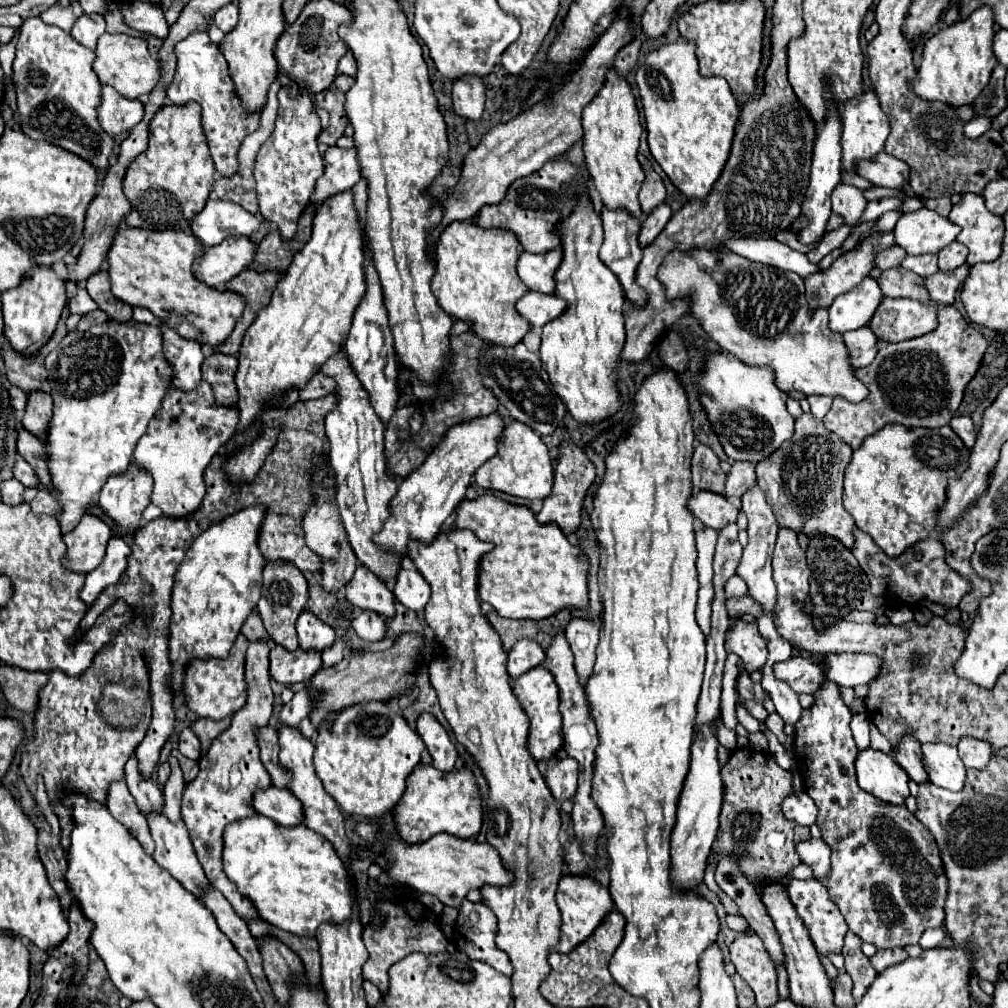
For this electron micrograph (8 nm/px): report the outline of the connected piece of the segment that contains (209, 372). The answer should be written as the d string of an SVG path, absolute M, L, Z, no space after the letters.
M212 353L202 363L202 377L210 383L216 403L232 407L238 401L234 373L236 373L236 357L226 353Z

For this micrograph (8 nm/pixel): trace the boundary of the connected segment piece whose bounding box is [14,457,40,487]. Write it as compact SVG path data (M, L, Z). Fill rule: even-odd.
M20 457L20 459L18 459L18 463L14 465L14 477L16 477L20 483L24 483L26 487L40 485L40 483L38 483L38 477L34 475L34 469L32 469L28 463L24 463L24 461L22 461L22 457Z

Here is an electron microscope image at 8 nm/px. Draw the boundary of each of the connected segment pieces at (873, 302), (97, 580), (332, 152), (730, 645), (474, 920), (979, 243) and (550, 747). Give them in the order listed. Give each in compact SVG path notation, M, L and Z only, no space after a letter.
M864 277L856 287L838 295L828 307L830 329L836 333L854 331L870 321L882 301L882 291L874 277Z
M112 537L108 541L104 561L92 573L86 575L86 583L84 583L84 589L80 593L84 603L92 605L108 585L114 585L120 579L120 575L126 569L126 557L128 555L130 555L130 547L126 545L124 539Z
M328 147L324 151L324 175L316 181L312 201L326 199L326 195L334 195L346 189L352 189L360 181L358 171L358 157L354 149L340 149L340 147Z
M738 619L736 627L728 631L726 649L740 657L748 673L762 669L768 659L768 639L760 635L756 623L746 623L742 619Z
M464 899L456 919L456 931L456 947L462 953L466 953L470 959L488 963L508 977L512 975L512 963L508 955L494 943L496 917L484 903L472 903Z
M962 195L962 201L952 207L948 219L962 229L956 239L970 251L968 265L998 259L1004 241L1004 221L986 209L982 195Z
M538 665L538 667L534 667L534 671L526 671L526 675L522 675L522 679L514 679L512 681L512 689L514 689L514 695L518 697L522 709L530 717L528 751L532 753L532 757L536 761L554 757L556 751L564 743L564 737L562 737L562 715L560 715L560 709L558 709L558 705L560 705L560 695L558 693L560 691L558 691L558 685L554 681L554 675L544 665Z

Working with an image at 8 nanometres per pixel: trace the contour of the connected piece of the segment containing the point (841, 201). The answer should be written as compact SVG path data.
M840 183L832 191L832 211L844 219L846 225L854 227L866 209L866 199L860 189Z

